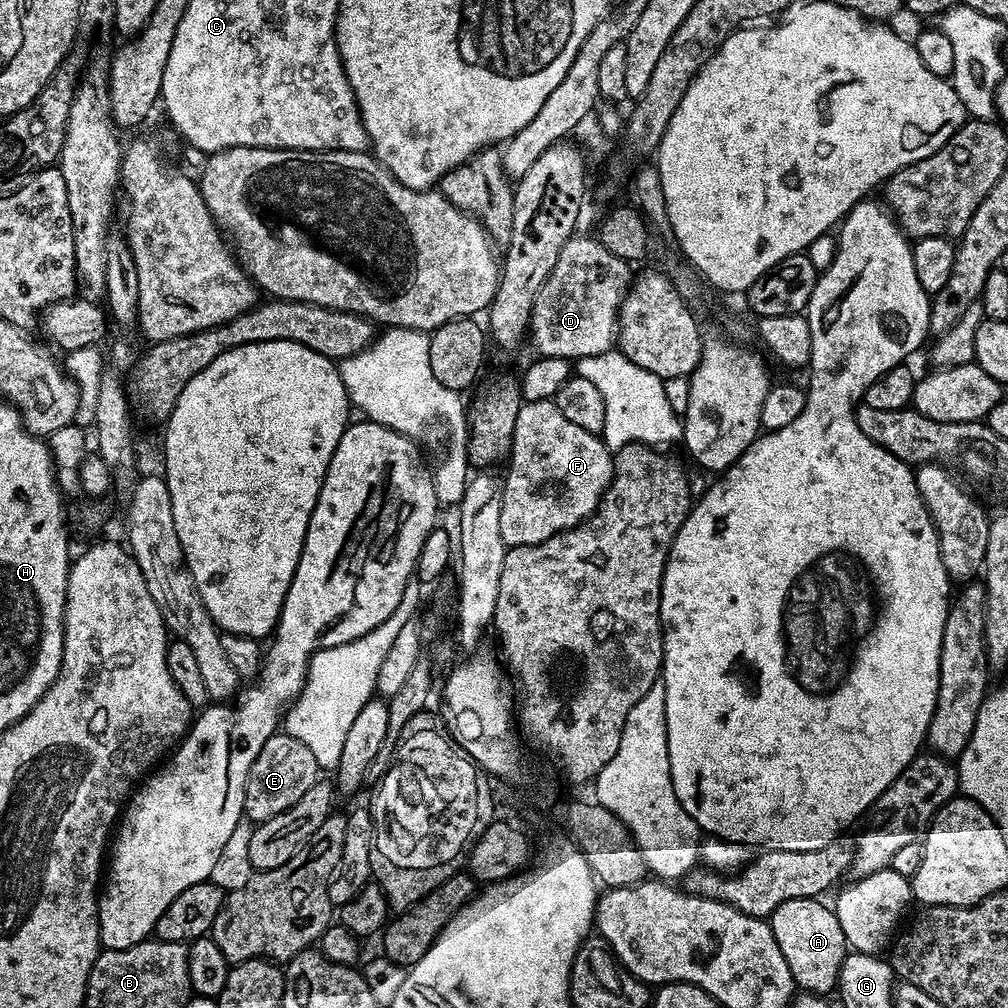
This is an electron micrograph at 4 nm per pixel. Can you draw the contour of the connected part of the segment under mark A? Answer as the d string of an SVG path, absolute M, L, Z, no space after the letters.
M817 897L791 899L782 902L768 918L797 987L816 995L829 995L837 989L842 962L848 953L845 932L835 909L827 907L824 902Z

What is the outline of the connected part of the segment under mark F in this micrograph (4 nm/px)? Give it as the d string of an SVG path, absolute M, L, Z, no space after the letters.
M555 399L542 402L521 403L514 426L512 451L507 457L508 476L503 477L502 494L502 538L509 548L541 544L550 537L564 532L567 528L577 528L595 512L604 497L604 491L612 481L613 453L595 432L574 426L562 410L558 410Z

